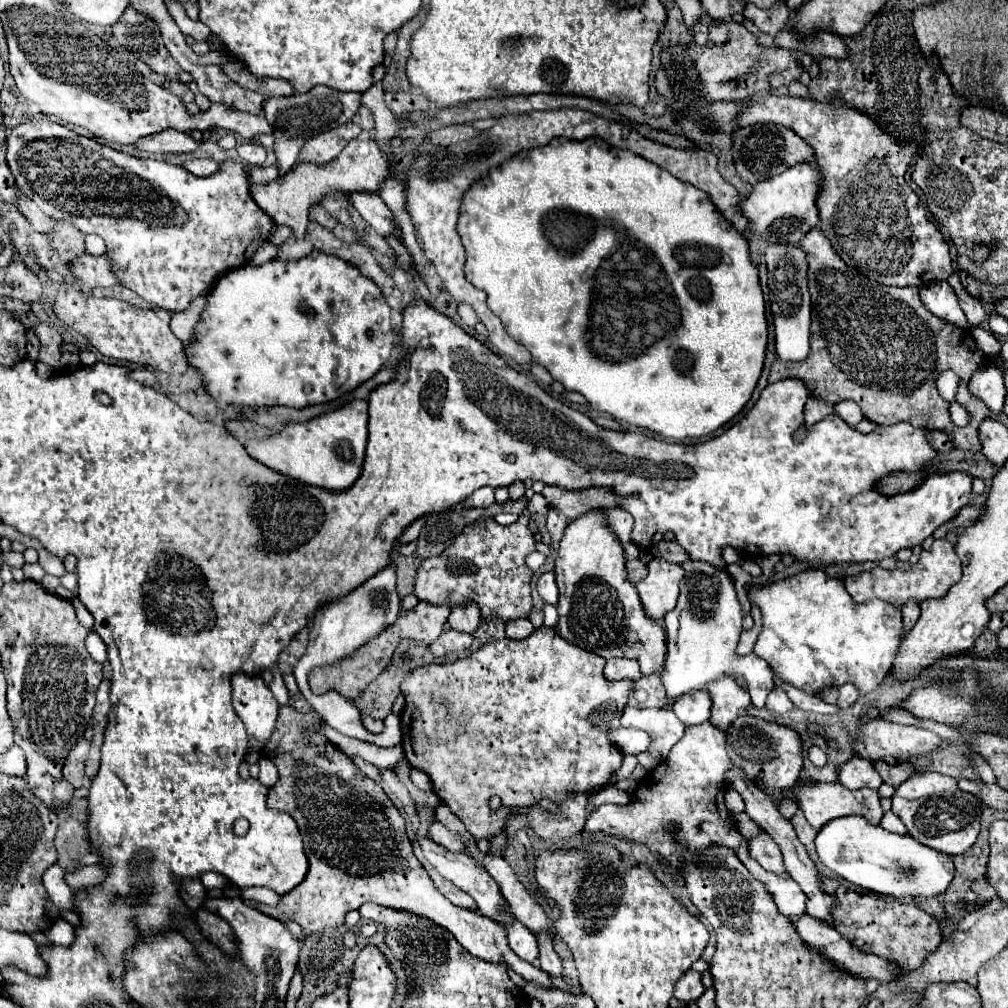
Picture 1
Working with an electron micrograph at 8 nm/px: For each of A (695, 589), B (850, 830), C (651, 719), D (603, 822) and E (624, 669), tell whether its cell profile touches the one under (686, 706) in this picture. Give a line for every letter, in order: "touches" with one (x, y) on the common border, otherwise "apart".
A: touches (687, 694)
B: apart
C: touches (677, 716)
D: touches (698, 723)
E: apart

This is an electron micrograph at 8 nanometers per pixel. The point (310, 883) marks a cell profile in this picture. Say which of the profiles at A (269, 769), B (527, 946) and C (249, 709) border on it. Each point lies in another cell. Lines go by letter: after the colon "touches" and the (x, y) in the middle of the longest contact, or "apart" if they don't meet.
A: touches (276, 768)
B: touches (512, 949)
C: touches (272, 731)

